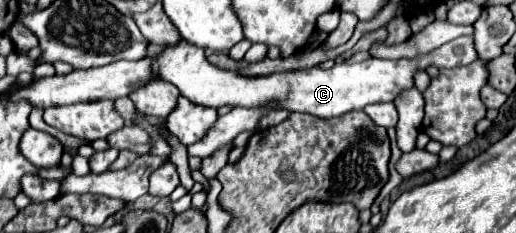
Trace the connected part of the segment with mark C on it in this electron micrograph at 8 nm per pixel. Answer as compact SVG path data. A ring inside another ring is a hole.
M460 36L428 54L420 54L414 58L400 60L384 60L384 58L368 58L360 64L334 64L330 70L322 68L306 68L294 72L278 72L262 78L248 78L236 72L220 70L212 66L204 50L186 44L168 46L160 56L156 56L156 68L160 68L160 78L174 84L182 96L186 96L194 104L220 108L224 104L232 106L260 106L268 100L278 100L282 108L292 112L306 112L320 118L336 118L340 114L362 110L368 104L376 102L392 102L404 90L414 88L414 76L428 66L436 68L456 68L474 62L476 50L472 36Z

